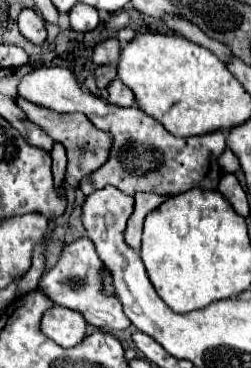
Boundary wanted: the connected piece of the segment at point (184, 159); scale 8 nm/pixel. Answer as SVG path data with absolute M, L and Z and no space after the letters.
M41 67L31 71L19 81L19 95L37 105L45 105L57 113L81 111L95 127L111 133L113 143L109 149L109 159L105 161L105 165L83 177L79 183L85 195L91 195L93 191L103 189L105 185L113 185L125 195L147 191L163 197L173 197L193 187L217 189L217 183L221 179L221 167L217 159L225 151L225 133L187 139L175 137L167 133L167 129L159 121L155 121L141 109L123 109L103 97L83 91L73 71L69 71L67 67Z

